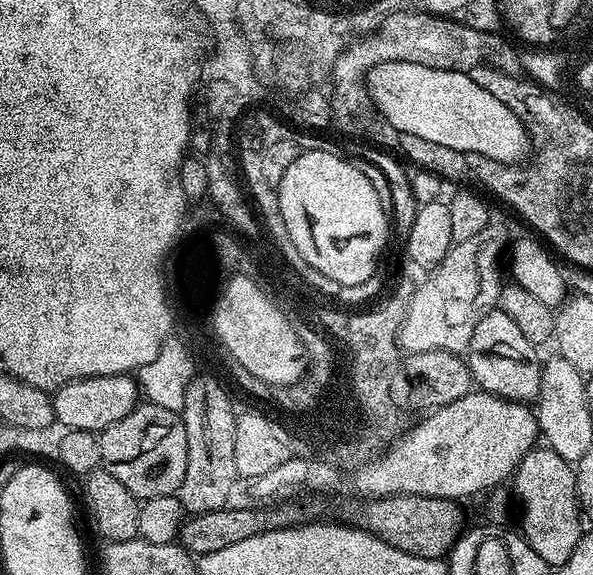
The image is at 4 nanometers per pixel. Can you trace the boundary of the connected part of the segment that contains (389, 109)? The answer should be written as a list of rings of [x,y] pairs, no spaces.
[[[394,60],[393,63],[380,62],[369,67],[366,88],[373,105],[380,110],[380,116],[390,125],[394,125],[394,129],[400,134],[414,134],[422,137],[422,141],[446,145],[449,149],[463,153],[482,154],[483,157],[493,158],[496,164],[520,165],[525,162],[528,145],[530,146],[528,127],[493,94],[486,93],[483,86],[475,83],[468,73],[408,64],[402,60]]]

